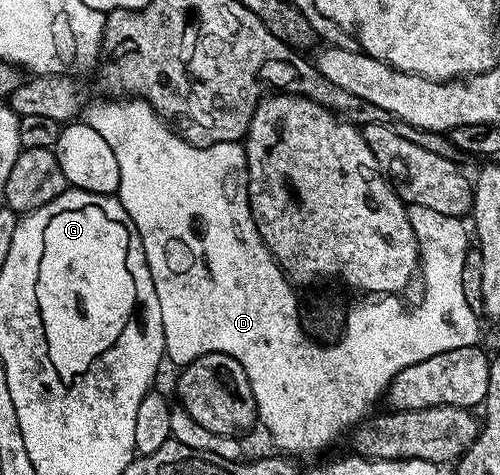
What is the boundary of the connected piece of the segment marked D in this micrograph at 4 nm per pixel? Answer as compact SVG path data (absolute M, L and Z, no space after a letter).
M128 96L123 100L104 101L108 102L89 101L82 111L82 120L86 124L90 124L90 128L94 128L94 132L99 132L104 137L106 144L110 144L111 150L114 151L114 160L118 160L118 176L120 177L118 197L120 203L126 208L130 220L138 228L142 248L146 252L146 264L150 268L150 276L154 280L154 288L158 292L158 304L162 308L164 352L167 361L169 363L172 361L176 368L183 368L194 361L196 357L206 353L225 353L226 356L232 356L241 364L242 368L245 369L246 376L249 377L250 388L253 389L254 400L257 404L259 425L264 425L268 429L269 436L276 441L276 446L280 449L277 451L293 456L292 454L304 454L307 450L322 449L327 442L334 441L344 429L347 431L365 421L367 414L364 413L367 412L368 406L374 405L379 398L381 401L385 397L388 386L394 380L394 376L398 372L402 372L402 368L406 368L410 364L418 364L418 360L438 356L438 352L475 346L481 341L479 339L481 319L474 312L470 312L470 304L466 304L466 296L462 292L462 264L466 264L466 256L470 249L470 230L464 218L445 216L442 212L433 212L431 208L422 208L422 204L408 206L410 228L414 228L416 239L420 245L418 274L421 279L424 277L424 295L421 296L420 303L412 311L408 311L404 310L403 304L400 303L401 299L396 296L376 296L371 300L364 300L368 302L347 311L344 337L339 342L331 344L313 342L300 326L300 306L298 301L296 302L295 294L297 291L294 289L293 283L288 281L288 275L285 274L284 269L277 264L272 253L266 248L266 244L254 224L254 216L250 212L250 200L248 199L247 149L240 142L192 146L156 113L150 103L142 98Z

